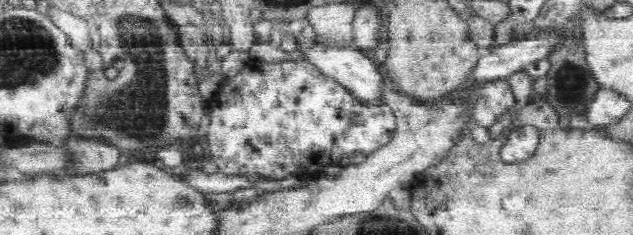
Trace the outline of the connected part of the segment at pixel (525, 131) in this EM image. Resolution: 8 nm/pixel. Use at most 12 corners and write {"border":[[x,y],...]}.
{"border":[[533,126],[513,130],[500,148],[507,162],[523,161],[539,145]]}

